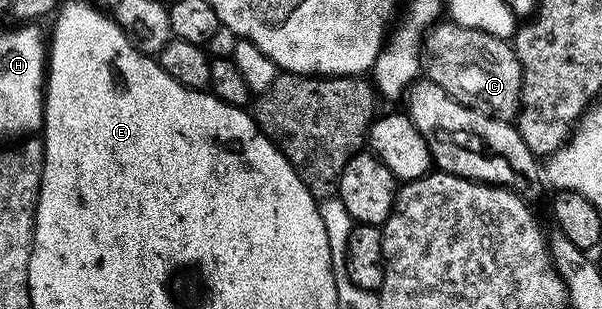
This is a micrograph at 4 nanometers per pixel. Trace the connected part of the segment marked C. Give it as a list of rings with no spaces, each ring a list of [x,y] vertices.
[[[452,23],[434,25],[426,33],[423,42],[423,73],[428,80],[443,87],[443,91],[447,91],[447,95],[451,95],[456,101],[478,109],[489,117],[512,122],[521,107],[521,64],[517,52],[506,38],[487,35],[487,31],[475,31],[471,27]]]

